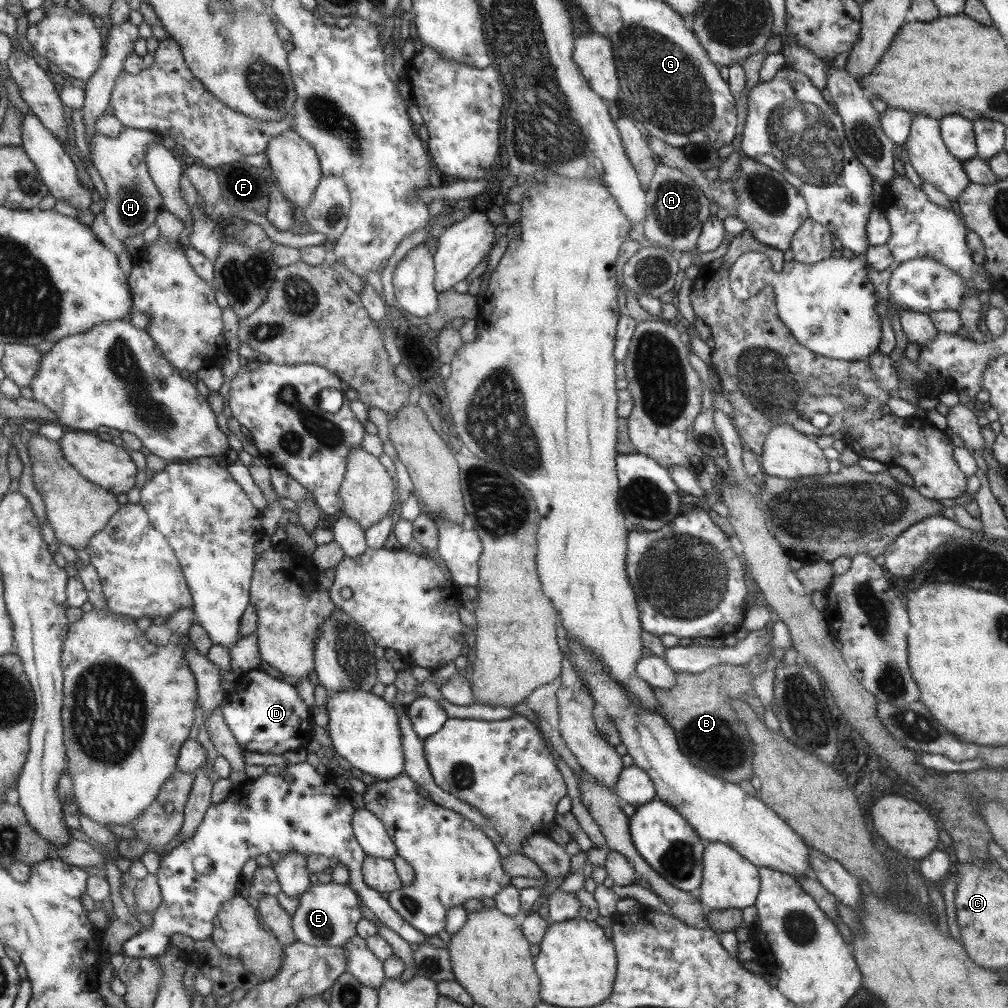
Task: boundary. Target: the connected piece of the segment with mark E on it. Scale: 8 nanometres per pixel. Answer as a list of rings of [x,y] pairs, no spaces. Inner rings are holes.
[[[329,883],[310,884],[306,892],[299,898],[292,918],[292,926],[296,940],[310,946],[342,947],[357,935],[357,924],[362,920],[360,898],[349,884]]]

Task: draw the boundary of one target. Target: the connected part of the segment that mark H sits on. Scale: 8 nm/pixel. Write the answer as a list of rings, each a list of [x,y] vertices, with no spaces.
[[[127,127],[123,129],[119,138],[111,138],[99,132],[93,141],[92,161],[109,193],[104,210],[107,224],[122,243],[131,245],[132,238],[142,235],[150,224],[154,224],[162,208],[162,198],[158,194],[159,190],[154,185],[153,178],[150,177],[145,160],[147,146],[158,142],[162,142],[162,138],[158,135]]]

